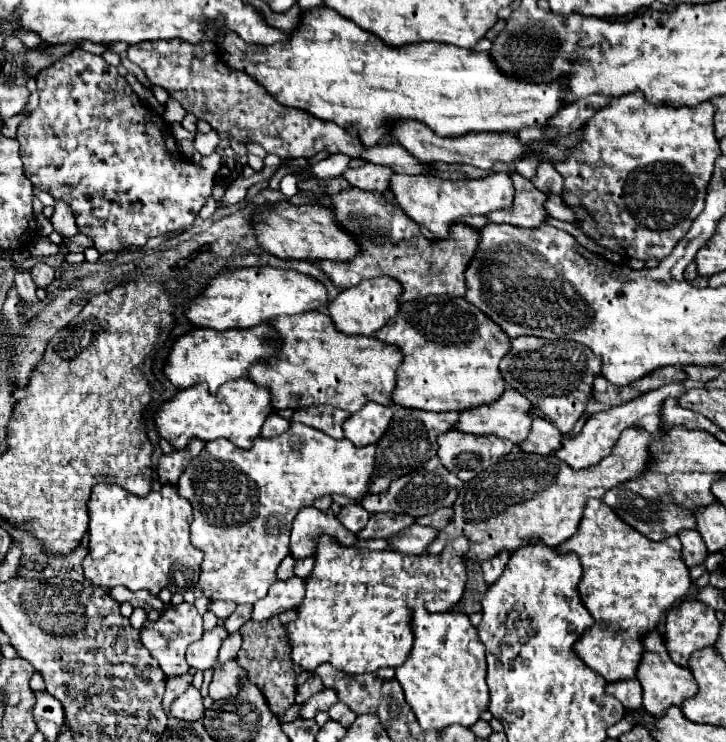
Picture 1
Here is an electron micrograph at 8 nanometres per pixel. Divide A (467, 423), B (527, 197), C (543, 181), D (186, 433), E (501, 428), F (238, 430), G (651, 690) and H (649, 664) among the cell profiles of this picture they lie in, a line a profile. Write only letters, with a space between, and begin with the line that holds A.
A E
B
C
D F
G H

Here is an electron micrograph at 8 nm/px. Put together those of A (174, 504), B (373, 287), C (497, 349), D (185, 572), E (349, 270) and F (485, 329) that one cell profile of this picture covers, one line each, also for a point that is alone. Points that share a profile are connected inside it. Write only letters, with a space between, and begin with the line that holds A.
A D
B
C F
E

